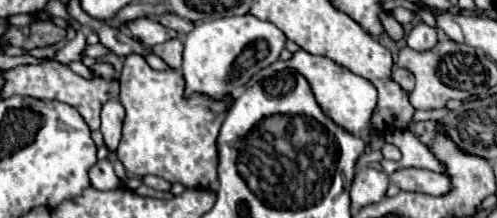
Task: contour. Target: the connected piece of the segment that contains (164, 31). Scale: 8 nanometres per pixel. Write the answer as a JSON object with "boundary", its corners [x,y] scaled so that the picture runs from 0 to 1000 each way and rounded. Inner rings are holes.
{"boundary":[[[276,87],[276,96],[264,96],[264,106],[256,115],[256,133],[260,133],[260,151],[264,151],[268,170],[284,179],[284,188],[288,188],[292,206],[300,206],[300,216],[360,170],[356,142],[328,124],[328,115],[320,115],[316,96],[308,96],[308,87]]]}

